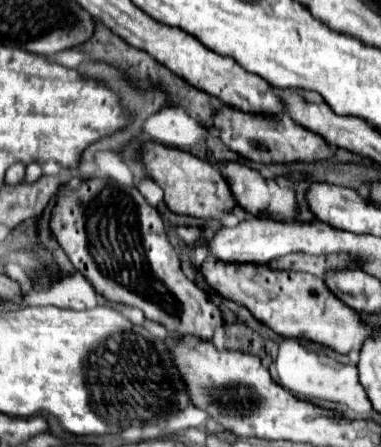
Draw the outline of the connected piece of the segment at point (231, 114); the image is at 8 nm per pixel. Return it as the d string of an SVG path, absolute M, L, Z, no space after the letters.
M219 106L213 114L213 124L219 132L221 142L231 148L233 152L251 158L255 162L263 164L285 164L295 160L317 160L317 158L329 158L333 154L331 146L317 136L315 132L305 130L303 126L295 124L289 114L281 116L265 116L265 114L249 114L241 112L233 106Z

